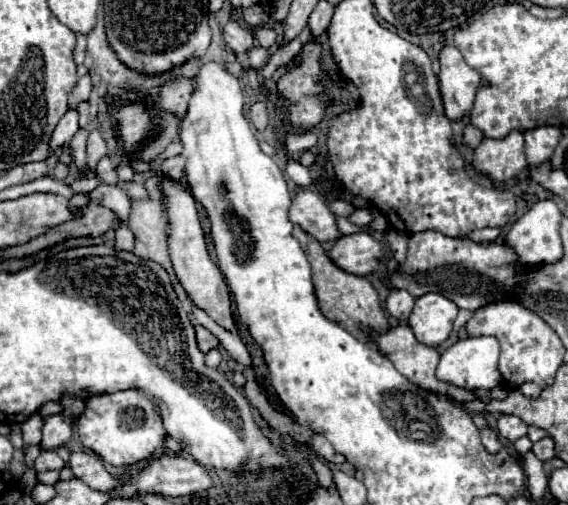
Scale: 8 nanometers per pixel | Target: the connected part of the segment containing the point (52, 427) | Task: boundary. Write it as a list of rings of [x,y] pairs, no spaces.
[[[63,415],[45,417],[45,423],[43,423],[41,431],[43,431],[41,445],[45,449],[57,449],[65,441],[69,441],[69,437],[71,437],[71,425],[67,423],[67,419]]]

